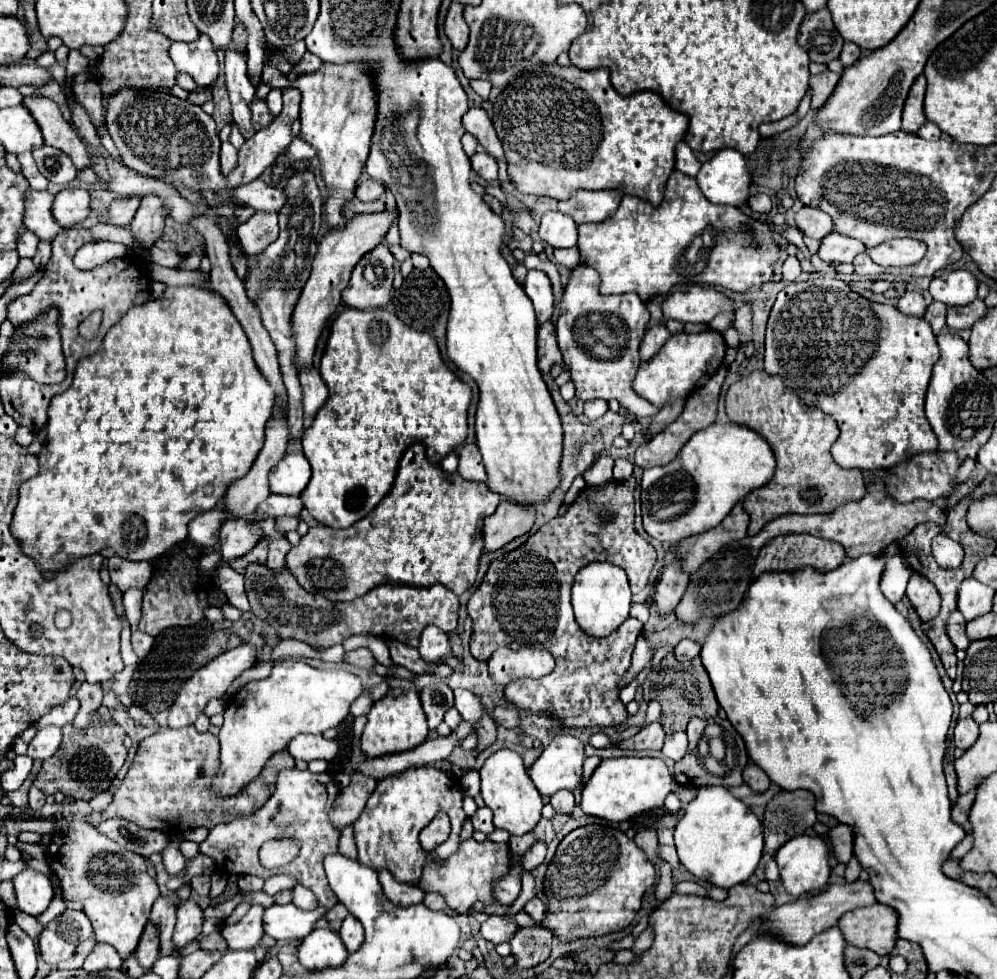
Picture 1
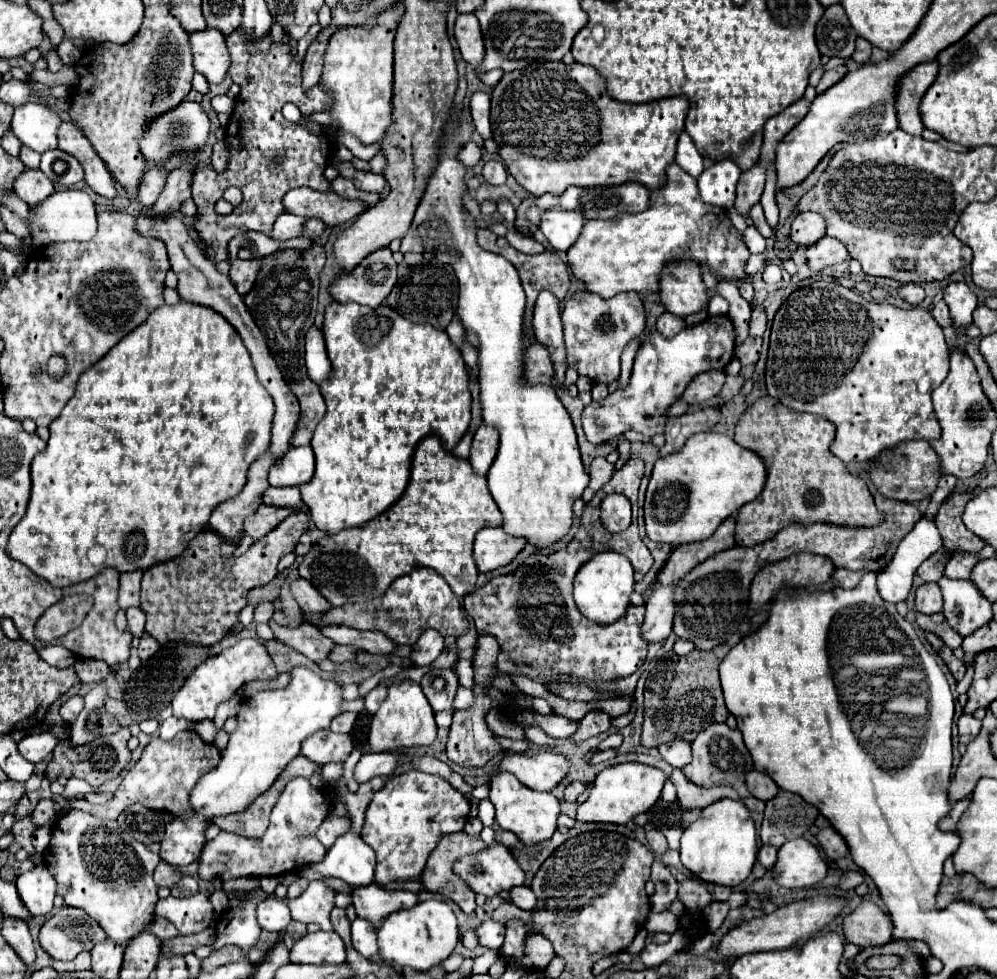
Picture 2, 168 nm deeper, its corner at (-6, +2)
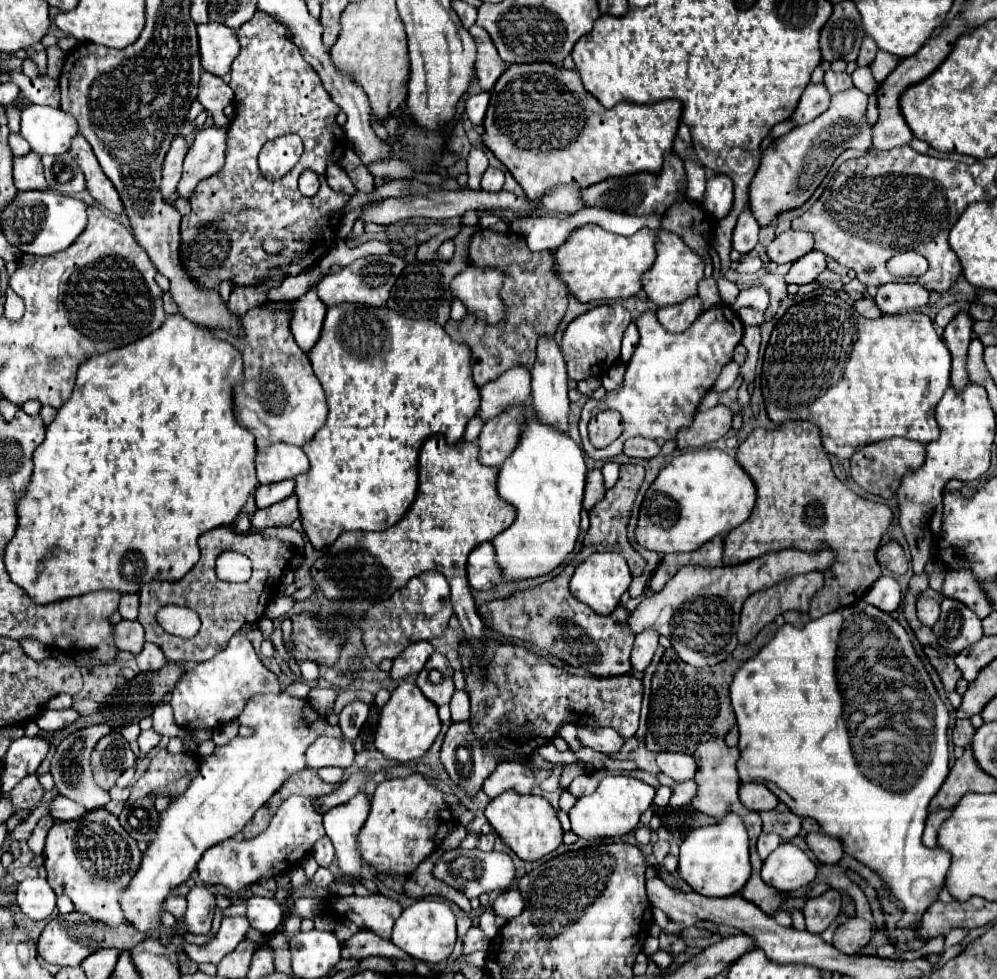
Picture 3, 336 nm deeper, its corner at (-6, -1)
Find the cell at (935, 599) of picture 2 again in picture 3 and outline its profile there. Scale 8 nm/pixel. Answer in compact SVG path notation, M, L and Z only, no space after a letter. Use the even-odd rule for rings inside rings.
M922 595L918 597L918 603L916 603L916 609L918 609L918 619L926 625L926 627L932 627L940 615L940 603L930 597L930 595Z

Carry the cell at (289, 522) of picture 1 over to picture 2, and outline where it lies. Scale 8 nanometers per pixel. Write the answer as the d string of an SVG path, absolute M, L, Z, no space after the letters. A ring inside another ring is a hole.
M292 512L270 534L254 542L242 556L234 556L234 548L238 542L226 542L220 536L214 536L210 530L200 532L176 560L166 560L144 570L140 608L146 612L146 632L154 636L160 644L170 640L184 640L184 642L202 644L202 646L216 644L238 622L236 616L246 606L246 592L254 586L268 584L278 574L278 568L276 568L278 560L296 548L298 538L306 530L308 530L308 514Z

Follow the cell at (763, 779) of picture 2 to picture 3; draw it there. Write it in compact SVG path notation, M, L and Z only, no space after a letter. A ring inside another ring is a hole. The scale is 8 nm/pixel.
M742 783L740 801L752 811L772 811L778 805L776 795L762 783Z

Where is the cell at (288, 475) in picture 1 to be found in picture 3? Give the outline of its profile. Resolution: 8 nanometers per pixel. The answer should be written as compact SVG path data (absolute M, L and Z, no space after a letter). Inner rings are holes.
M276 443L256 453L256 473L260 483L276 483L284 479L294 479L296 475L308 471L308 457L296 445Z

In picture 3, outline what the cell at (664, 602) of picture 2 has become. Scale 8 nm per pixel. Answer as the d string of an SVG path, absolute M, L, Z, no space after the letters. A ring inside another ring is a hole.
M646 629L640 635L636 635L634 641L634 649L632 649L632 669L634 671L646 671L646 667L650 665L654 651L658 647L658 633L654 629Z

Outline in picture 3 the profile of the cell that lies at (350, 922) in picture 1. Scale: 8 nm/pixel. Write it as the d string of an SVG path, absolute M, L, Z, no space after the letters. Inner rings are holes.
M358 931L342 945L342 959L364 959L368 955L382 957L398 957L404 961L412 961L402 949L398 949L392 941L374 935L372 931Z

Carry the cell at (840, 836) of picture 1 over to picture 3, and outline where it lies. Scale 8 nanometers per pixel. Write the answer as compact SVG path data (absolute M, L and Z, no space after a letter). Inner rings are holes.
M816 831L806 835L806 845L820 863L838 863L842 859L842 847L836 839Z

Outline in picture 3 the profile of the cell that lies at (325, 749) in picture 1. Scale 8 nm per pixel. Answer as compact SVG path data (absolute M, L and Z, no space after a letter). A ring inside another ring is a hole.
M320 737L308 747L306 759L308 767L312 769L322 769L322 767L348 769L354 763L354 747L346 739Z

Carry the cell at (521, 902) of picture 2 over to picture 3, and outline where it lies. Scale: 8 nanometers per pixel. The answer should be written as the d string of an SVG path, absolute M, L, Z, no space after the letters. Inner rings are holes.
M512 889L512 891L504 891L500 893L494 903L492 903L492 909L498 917L504 917L504 919L512 919L512 917L518 917L520 911L524 907L524 899L520 895L520 891Z

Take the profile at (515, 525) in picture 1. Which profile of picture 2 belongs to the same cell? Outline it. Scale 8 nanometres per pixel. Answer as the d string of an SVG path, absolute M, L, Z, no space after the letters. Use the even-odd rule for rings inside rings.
M502 526L482 528L474 540L474 560L480 572L496 570L514 560L514 556L526 546L524 538L514 538L504 532Z

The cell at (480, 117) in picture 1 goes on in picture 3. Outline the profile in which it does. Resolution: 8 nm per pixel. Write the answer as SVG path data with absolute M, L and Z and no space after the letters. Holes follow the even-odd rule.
M486 91L468 97L468 101L466 101L466 113L468 113L468 119L474 125L482 125L484 113L486 113L486 107L488 107L488 99L490 99L490 93L486 93Z

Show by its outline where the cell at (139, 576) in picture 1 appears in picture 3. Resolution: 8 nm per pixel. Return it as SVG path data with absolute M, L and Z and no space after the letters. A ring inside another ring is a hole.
M122 595L118 611L120 611L122 619L134 621L138 617L138 595Z

